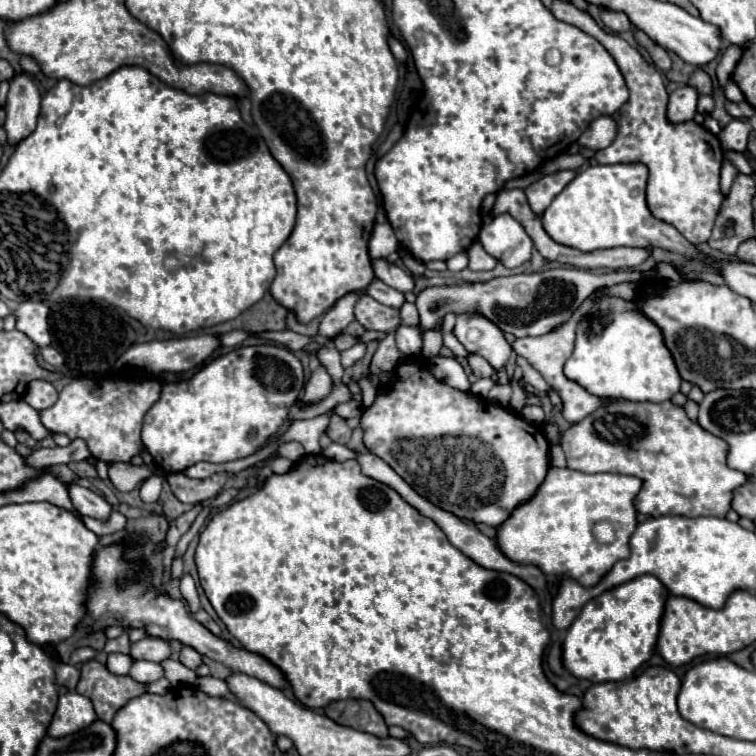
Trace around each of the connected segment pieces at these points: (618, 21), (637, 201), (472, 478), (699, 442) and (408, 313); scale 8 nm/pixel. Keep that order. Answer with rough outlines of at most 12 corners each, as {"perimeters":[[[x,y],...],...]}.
{"perimeters":[[[601,9],[605,27],[613,33],[631,27],[625,13]],[[591,165],[543,227],[579,251],[695,245],[645,203],[647,167]],[[419,357],[363,409],[421,497],[499,525],[549,469],[535,423]],[[613,401],[567,467],[643,481],[643,515],[725,517],[747,475],[671,401]],[[405,301],[401,311],[403,325],[417,325],[415,303]]]}

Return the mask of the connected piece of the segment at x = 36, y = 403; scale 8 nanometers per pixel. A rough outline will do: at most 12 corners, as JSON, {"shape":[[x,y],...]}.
{"shape":[[45,379],[29,383],[23,401],[33,409],[51,407],[59,393]]}

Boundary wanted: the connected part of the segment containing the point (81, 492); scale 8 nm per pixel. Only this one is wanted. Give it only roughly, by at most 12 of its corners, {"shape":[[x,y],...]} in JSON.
{"shape":[[69,483],[71,503],[81,515],[107,519],[111,505],[101,495]]}

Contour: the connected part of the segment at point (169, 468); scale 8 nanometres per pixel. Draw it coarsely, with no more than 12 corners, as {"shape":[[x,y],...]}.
{"shape":[[241,347],[165,383],[141,441],[163,473],[277,435],[303,367]]}

